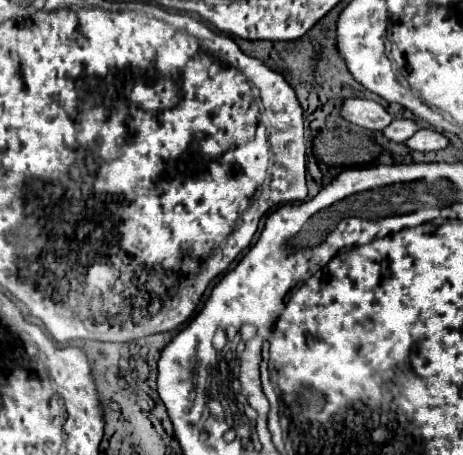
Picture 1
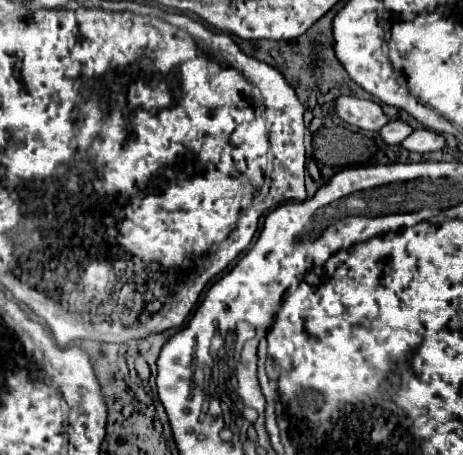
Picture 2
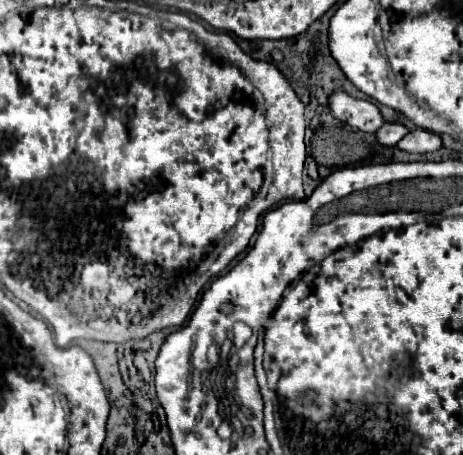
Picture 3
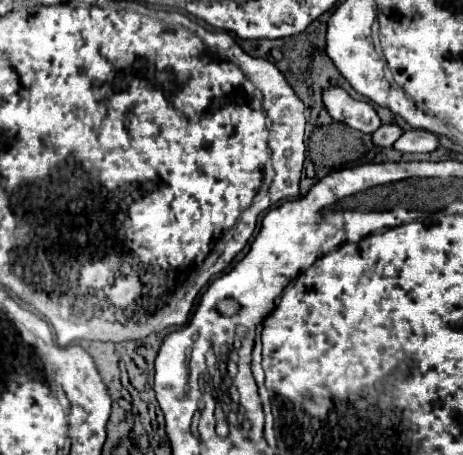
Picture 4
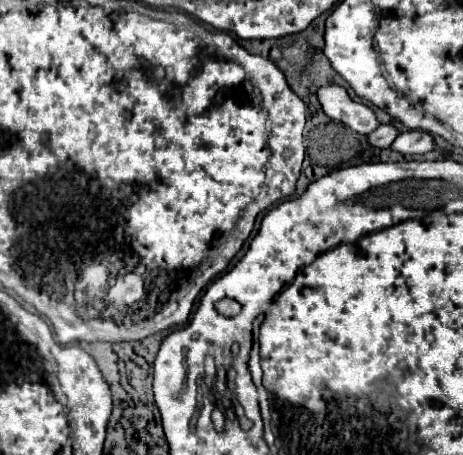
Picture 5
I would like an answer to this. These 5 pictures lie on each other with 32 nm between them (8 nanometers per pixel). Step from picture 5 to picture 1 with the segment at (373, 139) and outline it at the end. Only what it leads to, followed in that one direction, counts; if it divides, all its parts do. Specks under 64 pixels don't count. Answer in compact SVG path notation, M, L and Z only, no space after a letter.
M400 118L400 120L392 120L382 132L384 132L384 136L386 136L390 142L404 142L404 140L408 140L416 130L418 130L418 128L416 128L414 122Z

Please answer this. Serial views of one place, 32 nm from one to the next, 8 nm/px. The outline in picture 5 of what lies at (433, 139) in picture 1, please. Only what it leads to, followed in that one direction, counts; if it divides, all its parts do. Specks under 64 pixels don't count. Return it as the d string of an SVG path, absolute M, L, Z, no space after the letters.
M402 132L390 146L392 150L400 152L400 154L424 154L424 152L430 152L434 148L434 142L432 142L432 136L426 134L426 132Z

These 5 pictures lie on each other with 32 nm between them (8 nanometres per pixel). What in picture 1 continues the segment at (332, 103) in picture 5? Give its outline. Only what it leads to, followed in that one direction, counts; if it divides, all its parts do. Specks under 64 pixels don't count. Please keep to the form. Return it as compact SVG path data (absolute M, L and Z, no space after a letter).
M362 98L342 100L340 114L344 120L368 130L384 130L392 122L392 116L378 102Z

